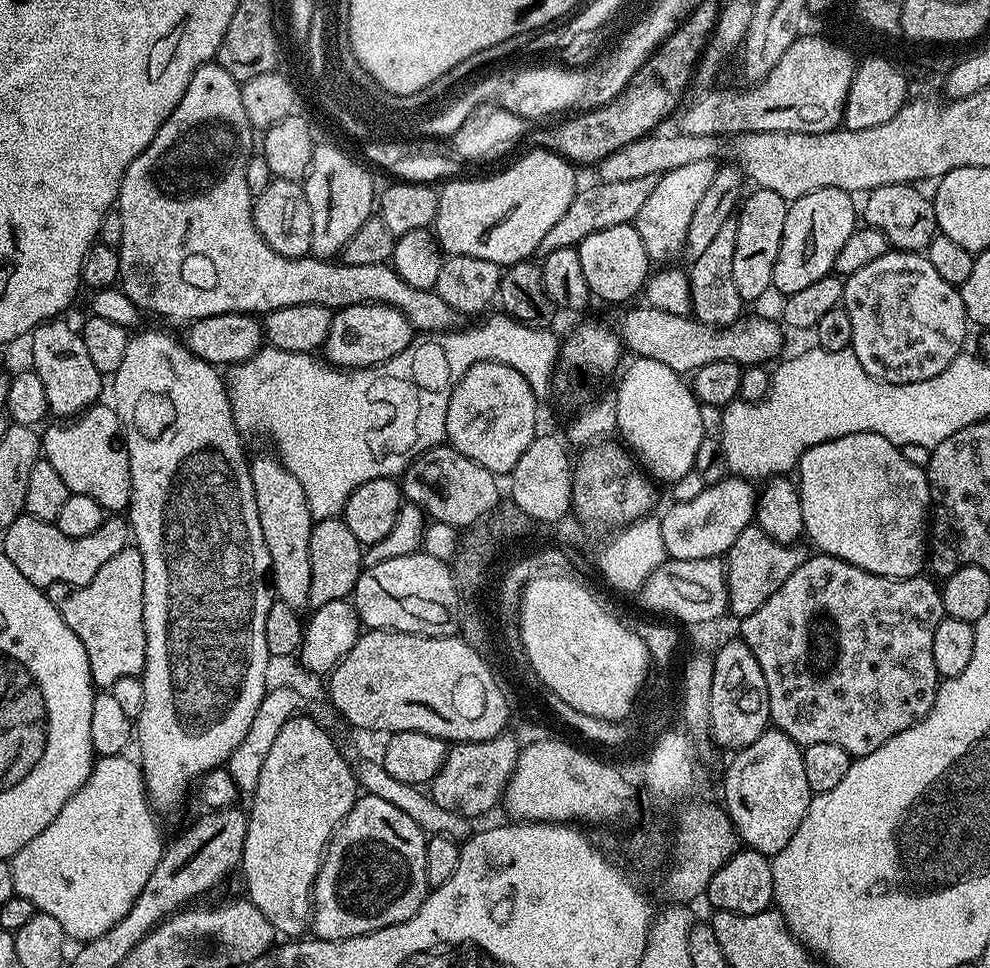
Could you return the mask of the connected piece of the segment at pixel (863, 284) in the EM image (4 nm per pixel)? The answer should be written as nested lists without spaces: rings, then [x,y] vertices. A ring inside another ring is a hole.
[[[889,250],[886,254],[882,254],[882,258],[874,258],[874,262],[870,262],[870,266],[862,266],[862,270],[858,270],[853,276],[849,276],[844,280],[842,307],[846,310],[846,314],[850,314],[852,353],[858,358],[858,362],[862,362],[862,370],[866,370],[866,374],[870,374],[875,380],[882,381],[883,384],[926,382],[926,378],[934,378],[934,374],[942,374],[942,370],[946,370],[946,366],[950,366],[950,362],[954,362],[954,358],[965,351],[964,339],[968,336],[970,321],[966,314],[966,306],[960,297],[959,287],[946,282],[946,278],[940,277],[938,270],[934,270],[934,266],[930,266],[927,255],[919,252]]]

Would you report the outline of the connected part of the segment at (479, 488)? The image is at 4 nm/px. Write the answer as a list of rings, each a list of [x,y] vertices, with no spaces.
[[[441,446],[426,450],[408,465],[408,469],[402,473],[402,496],[407,503],[422,508],[432,520],[446,522],[458,530],[467,530],[483,521],[500,504],[502,494],[496,480],[494,473],[478,466],[478,462],[466,458],[466,454],[451,446]]]

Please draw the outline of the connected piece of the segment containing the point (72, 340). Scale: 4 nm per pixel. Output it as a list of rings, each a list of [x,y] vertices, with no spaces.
[[[64,318],[46,320],[32,329],[31,367],[42,378],[42,387],[46,389],[46,402],[49,413],[56,418],[75,418],[85,408],[92,407],[101,399],[100,391],[105,391],[106,380],[94,366],[90,353],[86,351],[86,342],[79,331],[76,332],[64,321]]]

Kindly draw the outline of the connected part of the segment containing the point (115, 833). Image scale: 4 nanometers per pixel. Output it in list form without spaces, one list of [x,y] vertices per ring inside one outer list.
[[[128,754],[99,757],[93,763],[90,778],[76,791],[74,798],[70,798],[70,802],[66,802],[66,806],[62,806],[58,818],[54,818],[54,822],[50,822],[50,826],[46,826],[46,830],[42,830],[42,834],[38,834],[38,838],[26,842],[26,846],[22,846],[22,850],[18,850],[18,854],[14,854],[10,861],[14,870],[16,895],[30,898],[30,902],[36,907],[37,912],[45,912],[50,914],[50,918],[55,918],[62,926],[65,937],[69,941],[87,942],[94,938],[102,938],[102,934],[106,934],[106,930],[110,930],[115,924],[122,922],[122,918],[126,918],[126,914],[142,894],[142,888],[146,886],[146,882],[150,882],[150,874],[154,874],[154,866],[158,866],[166,847],[166,839],[164,840],[163,834],[160,833],[160,824],[156,821],[155,814],[157,815],[157,813],[154,811],[154,805],[149,800],[148,791],[144,785],[144,772],[139,763],[133,757],[131,760],[130,757],[131,755]]]

